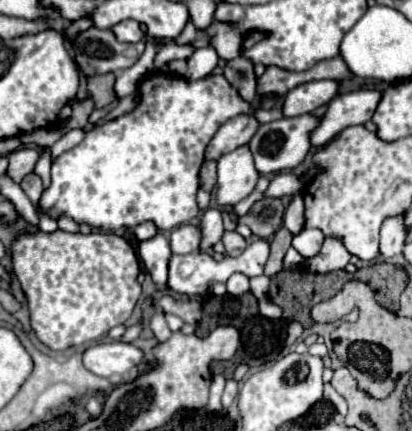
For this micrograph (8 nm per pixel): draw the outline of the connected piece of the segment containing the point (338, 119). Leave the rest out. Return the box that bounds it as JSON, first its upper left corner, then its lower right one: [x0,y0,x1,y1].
[310,89,382,149]

